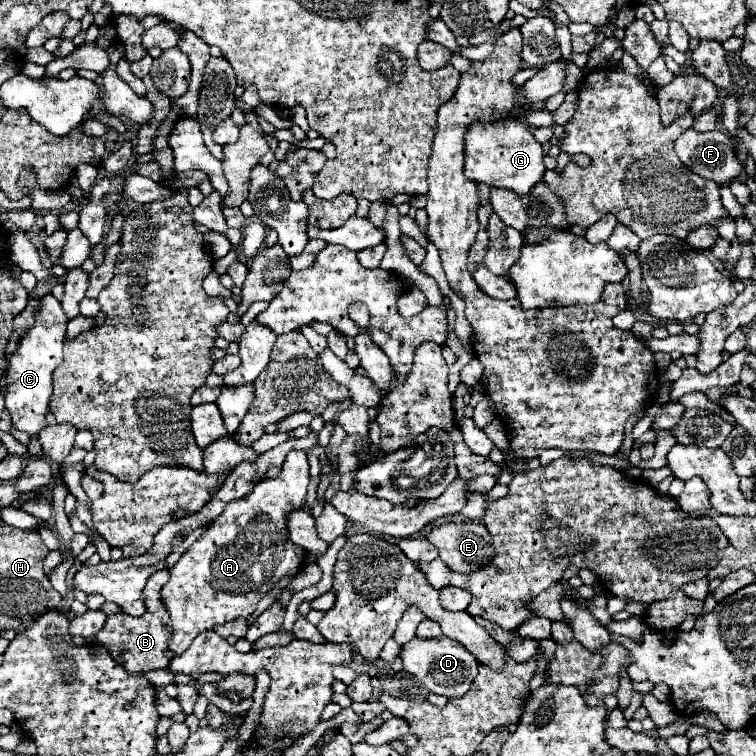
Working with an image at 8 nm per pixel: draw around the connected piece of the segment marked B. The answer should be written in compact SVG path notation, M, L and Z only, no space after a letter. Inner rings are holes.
M159 569L155 571L145 589L143 589L143 601L145 601L145 613L141 617L129 617L127 613L115 613L107 615L107 621L103 629L97 633L97 643L107 647L111 657L121 663L129 673L143 673L149 669L165 669L171 661L171 653L167 651L167 639L171 637L171 627L167 619L167 611L161 601L161 587L169 581L171 573L169 569Z

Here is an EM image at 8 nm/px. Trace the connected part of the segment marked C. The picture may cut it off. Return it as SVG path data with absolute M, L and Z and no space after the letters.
M49 293L43 297L43 309L39 311L35 325L31 327L31 331L23 335L17 351L11 355L11 367L7 369L9 391L5 395L5 407L11 413L13 427L29 433L31 437L39 435L39 431L47 427L45 417L49 413L49 399L53 391L51 373L63 359L65 329L67 329L67 317L63 313L63 307Z

